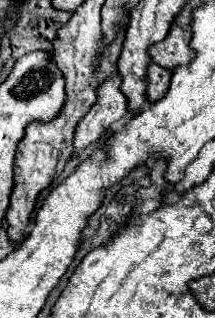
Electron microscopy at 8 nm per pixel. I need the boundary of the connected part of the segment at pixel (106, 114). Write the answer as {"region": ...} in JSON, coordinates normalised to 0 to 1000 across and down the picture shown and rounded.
{"region":[[[553,230],[526,236],[507,255],[488,255],[488,267],[470,267],[470,286],[451,286],[442,330],[377,374],[377,393],[358,393],[358,418],[340,443],[349,475],[377,475],[433,456],[442,443],[460,443],[516,387],[535,387],[544,374],[600,355],[591,311],[553,274],[563,274]]]}

